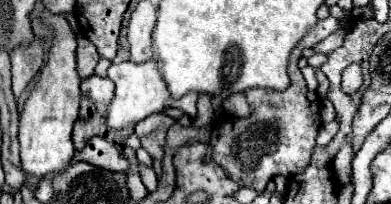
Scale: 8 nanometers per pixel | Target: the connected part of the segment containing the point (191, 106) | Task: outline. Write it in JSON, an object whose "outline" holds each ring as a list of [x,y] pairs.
{"outline":[[[150,59],[146,63],[140,63],[140,65],[130,65],[130,61],[118,63],[118,65],[112,63],[110,69],[108,69],[108,77],[116,85],[114,99],[108,107],[108,121],[106,121],[110,129],[124,129],[128,123],[138,123],[138,121],[142,121],[144,117],[148,117],[152,113],[164,111],[166,107],[176,107],[176,109],[184,111],[190,117],[190,121],[194,121],[194,117],[196,117],[196,99],[198,99],[198,95],[188,93],[182,99],[172,99],[166,83],[164,83],[164,77],[158,69],[158,63],[154,59]]]}

